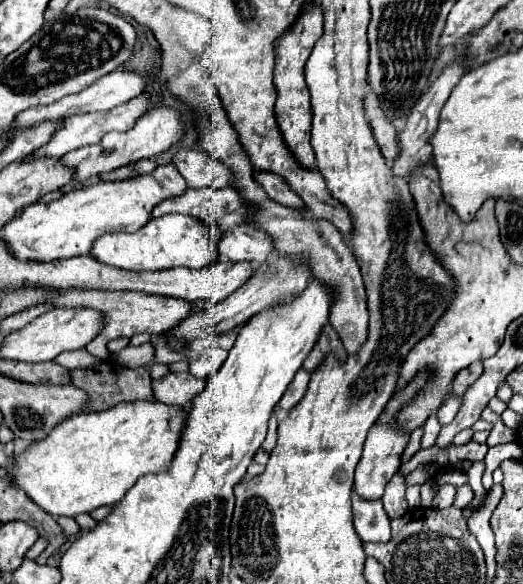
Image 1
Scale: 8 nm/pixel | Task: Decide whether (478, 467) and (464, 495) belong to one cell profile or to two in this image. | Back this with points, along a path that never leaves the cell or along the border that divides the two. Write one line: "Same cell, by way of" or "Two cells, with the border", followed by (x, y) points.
Two cells, with the border (466, 508), (466, 506), (474, 498), (473, 489), (471, 488), (471, 486), (469, 486), (468, 483)

